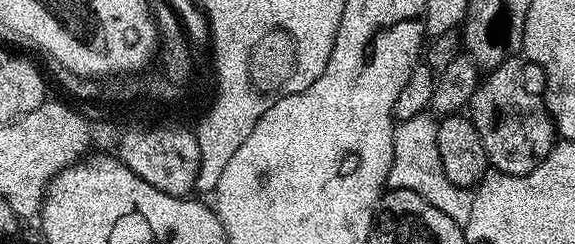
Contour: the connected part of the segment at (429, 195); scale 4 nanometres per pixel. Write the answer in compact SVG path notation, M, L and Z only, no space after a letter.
M431 113L417 114L398 122L393 134L393 162L389 169L387 187L391 190L414 191L424 197L434 208L452 216L464 226L472 214L473 191L469 187L454 185L444 172L443 160L437 143L438 122Z

